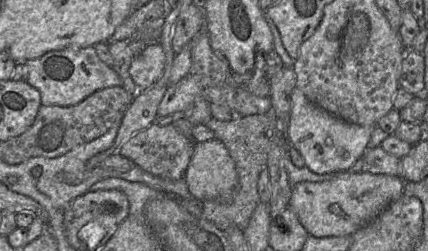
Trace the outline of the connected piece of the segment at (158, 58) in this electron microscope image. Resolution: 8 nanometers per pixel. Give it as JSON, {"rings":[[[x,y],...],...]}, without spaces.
{"rings":[[[159,43],[148,44],[133,58],[129,74],[138,91],[151,87],[159,80],[164,70],[165,60],[164,51]]]}

